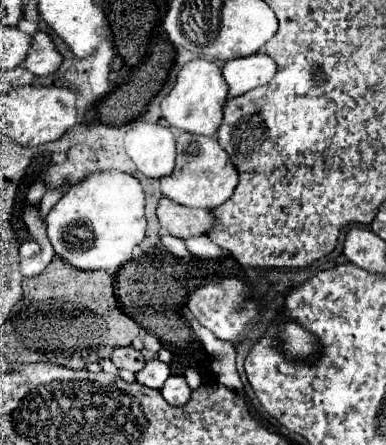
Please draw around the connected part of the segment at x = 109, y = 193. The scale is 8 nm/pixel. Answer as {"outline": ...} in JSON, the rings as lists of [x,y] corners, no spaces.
{"outline":[[[95,170],[85,176],[81,184],[75,184],[47,214],[47,232],[55,252],[73,268],[79,270],[107,270],[115,272],[127,260],[131,260],[131,252],[145,238],[147,220],[143,214],[145,194],[139,180],[121,170]]]}

